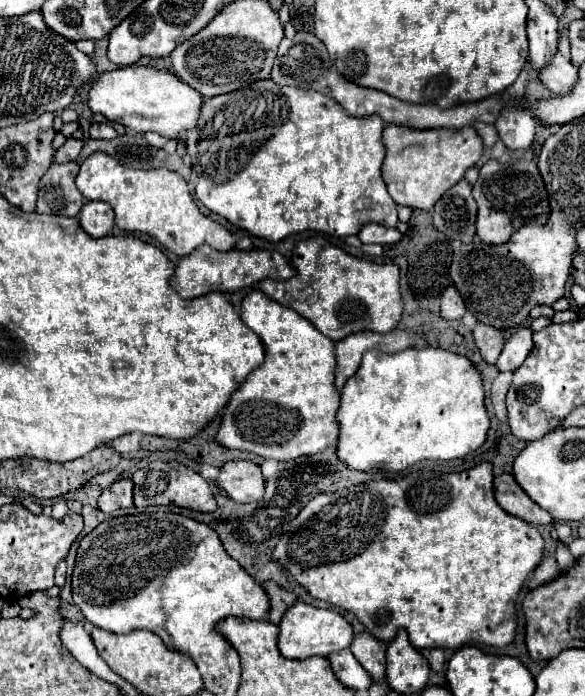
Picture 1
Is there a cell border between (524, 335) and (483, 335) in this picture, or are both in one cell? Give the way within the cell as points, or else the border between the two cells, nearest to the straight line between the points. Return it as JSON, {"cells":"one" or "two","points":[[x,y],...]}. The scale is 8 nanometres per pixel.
{"cells":"two","points":[[496,365],[496,362],[498,361],[500,354],[502,353],[505,341],[507,340],[508,336]]}

